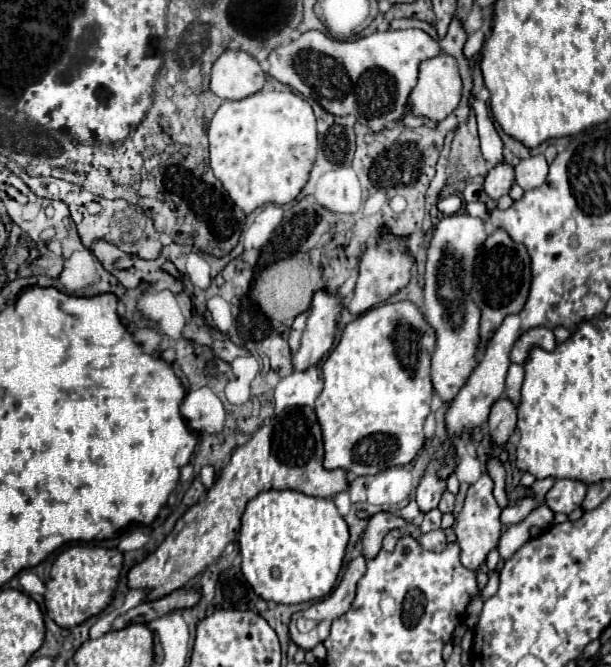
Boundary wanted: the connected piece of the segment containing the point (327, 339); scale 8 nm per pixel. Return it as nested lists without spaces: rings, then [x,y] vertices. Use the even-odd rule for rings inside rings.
[[[319,289],[313,295],[311,307],[305,313],[297,315],[297,319],[291,327],[291,335],[289,335],[289,347],[293,353],[293,367],[297,371],[303,371],[311,365],[317,365],[323,359],[323,355],[331,349],[333,337],[335,337],[335,327],[337,327],[337,317],[339,317],[341,309],[343,309],[343,303],[341,303],[339,295],[333,295],[325,289]]]

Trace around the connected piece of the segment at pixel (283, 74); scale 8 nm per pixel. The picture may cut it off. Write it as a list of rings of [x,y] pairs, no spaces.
[[[389,29],[385,33],[377,31],[377,33],[371,33],[369,37],[361,37],[353,41],[335,41],[321,31],[305,31],[297,41],[291,41],[271,51],[269,75],[279,83],[289,85],[301,97],[317,101],[327,113],[355,115],[359,123],[363,123],[365,127],[377,133],[377,131],[383,131],[385,127],[399,125],[401,119],[411,115],[409,95],[417,83],[419,65],[421,61],[437,57],[437,55],[439,55],[439,43],[421,29],[405,29],[405,31]]]

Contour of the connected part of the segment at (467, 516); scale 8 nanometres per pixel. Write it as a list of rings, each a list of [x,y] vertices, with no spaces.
[[[483,473],[479,477],[479,481],[469,487],[467,497],[465,497],[465,505],[463,505],[463,509],[457,515],[455,525],[453,525],[453,531],[457,535],[457,543],[461,547],[461,563],[467,569],[477,571],[479,565],[485,561],[487,553],[497,547],[497,541],[499,541],[499,535],[501,535],[499,517],[501,517],[501,507],[497,505],[495,497],[493,497],[493,481],[487,473]]]

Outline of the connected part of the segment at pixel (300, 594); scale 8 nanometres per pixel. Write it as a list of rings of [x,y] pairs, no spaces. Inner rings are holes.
[[[269,489],[259,493],[255,499],[247,503],[241,523],[239,535],[239,551],[243,557],[243,575],[253,587],[253,591],[265,601],[275,603],[307,603],[313,599],[321,599],[331,593],[335,579],[339,575],[345,547],[349,541],[349,527],[345,519],[339,515],[333,499],[309,497],[305,493],[293,489]],[[273,569],[279,571],[279,577],[273,575]]]

